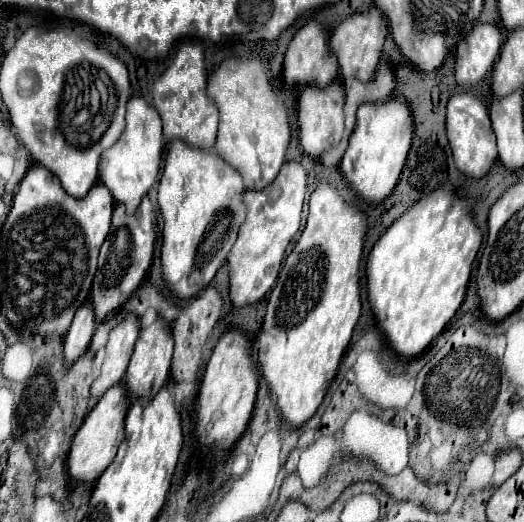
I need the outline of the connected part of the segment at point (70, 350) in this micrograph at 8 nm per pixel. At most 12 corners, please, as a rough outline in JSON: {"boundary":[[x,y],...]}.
{"boundary":[[89,305],[77,317],[63,339],[63,357],[73,365],[87,351],[95,333]]}

